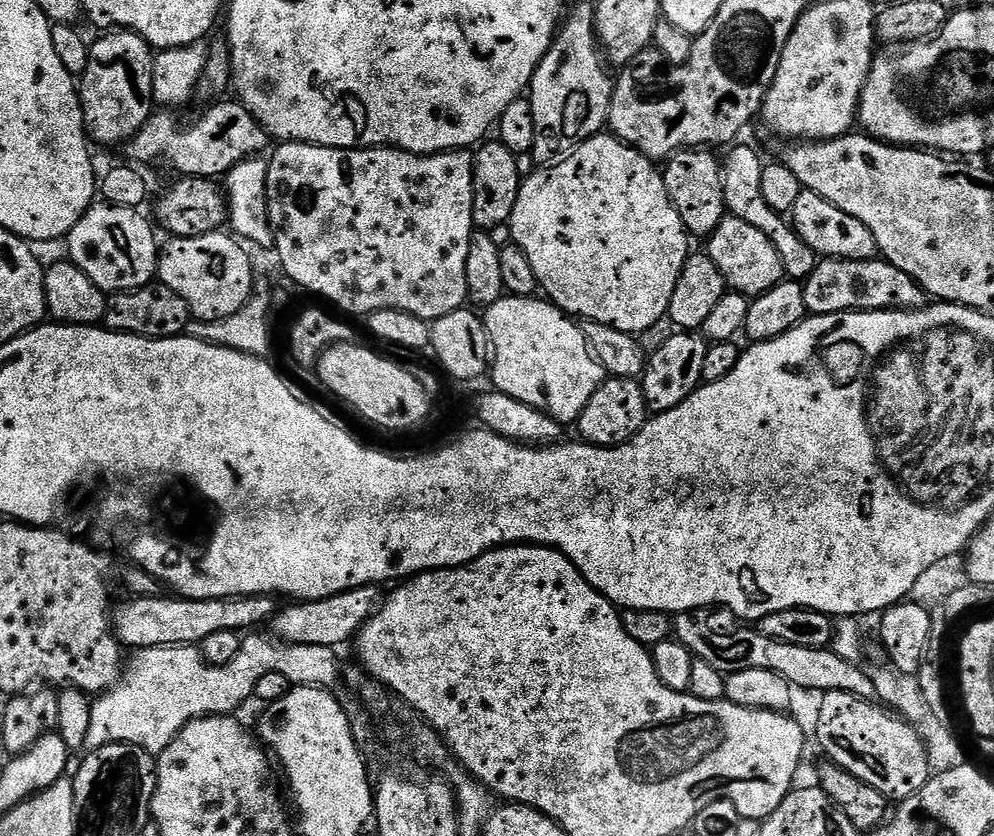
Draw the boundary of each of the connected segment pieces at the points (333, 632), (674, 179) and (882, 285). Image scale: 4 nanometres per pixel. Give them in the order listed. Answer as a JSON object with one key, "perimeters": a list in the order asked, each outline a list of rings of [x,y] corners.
{"perimeters":[[[[376,586],[366,588],[355,588],[354,590],[346,590],[342,594],[334,594],[330,598],[322,598],[321,600],[305,600],[303,602],[288,602],[272,615],[270,621],[271,635],[275,639],[281,640],[283,644],[297,644],[298,646],[326,646],[333,650],[339,649],[339,644],[344,644],[353,639],[356,633],[360,631],[360,627],[376,611],[382,600],[381,589]]],[[[703,147],[686,148],[669,156],[662,175],[664,185],[682,218],[685,228],[693,237],[707,238],[724,221],[724,170],[712,150]]],[[[823,259],[803,283],[803,297],[811,315],[825,316],[828,313],[846,311],[916,311],[925,308],[930,297],[916,280],[905,271],[898,270],[888,261],[833,260]]]]}

